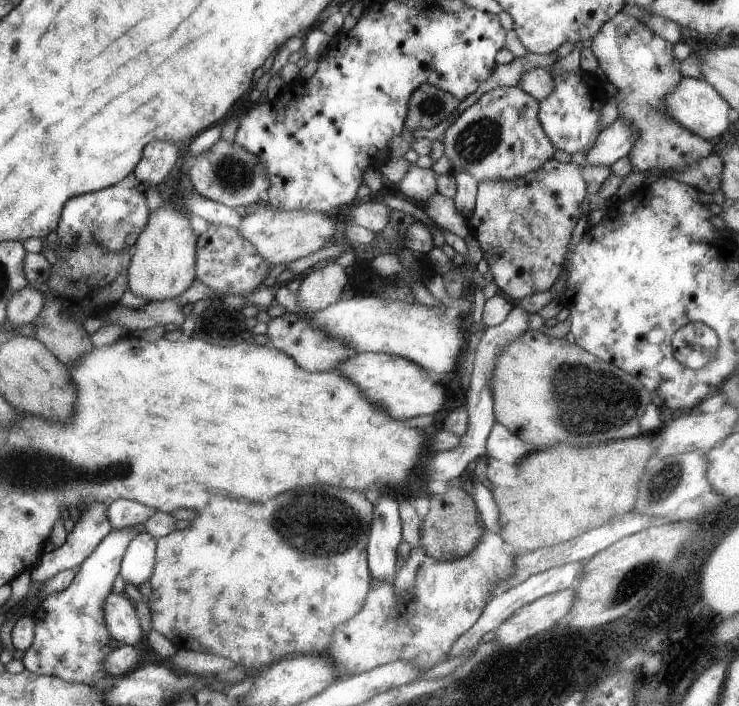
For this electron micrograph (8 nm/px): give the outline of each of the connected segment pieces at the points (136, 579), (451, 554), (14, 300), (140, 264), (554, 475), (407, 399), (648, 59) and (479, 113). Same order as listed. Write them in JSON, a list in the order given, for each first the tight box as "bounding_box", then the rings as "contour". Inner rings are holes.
[{"bounding_box":[120,533,157,587],"contour":[[[150,533],[136,534],[123,556],[123,568],[120,569],[120,576],[124,582],[137,587],[148,582],[155,569],[157,550],[157,539]]]},{"bounding_box":[421,482,486,561],"contour":[[[450,482],[444,494],[428,496],[431,505],[421,529],[421,543],[424,544],[427,556],[439,561],[452,561],[465,557],[479,545],[486,528],[472,495],[473,492],[464,491],[458,483]]]},{"bounding_box":[7,288,44,327],"contour":[[[25,288],[12,294],[7,305],[7,319],[13,326],[22,327],[31,324],[32,320],[42,311],[44,295],[33,288]]]},{"bounding_box":[128,205,196,301],"contour":[[[163,205],[151,212],[147,227],[135,243],[128,270],[131,292],[150,301],[178,299],[196,277],[196,238],[186,216]]]},{"bounding_box":[491,435,657,555],"contour":[[[639,435],[628,440],[606,442],[600,446],[576,448],[568,444],[557,444],[527,454],[518,462],[519,478],[522,482],[508,490],[491,490],[500,506],[500,536],[513,546],[518,555],[566,542],[588,530],[611,521],[616,515],[631,512],[638,501],[639,482],[647,473],[647,464],[656,453],[654,442],[657,436]]]},{"bounding_box":[337,353,446,421],"contour":[[[357,353],[352,358],[348,358],[348,361],[343,365],[339,365],[337,371],[344,378],[348,378],[354,386],[358,386],[374,406],[380,406],[392,418],[401,421],[414,416],[436,414],[442,408],[444,398],[446,398],[444,388],[426,374],[426,369],[408,358],[398,358],[392,354]]]},{"bounding_box":[591,14,715,177],"contour":[[[616,14],[592,38],[591,49],[599,62],[599,71],[603,73],[605,81],[611,82],[617,88],[617,102],[619,116],[635,131],[638,136],[628,158],[631,160],[633,171],[650,172],[662,177],[668,173],[681,173],[690,165],[715,153],[713,143],[703,139],[700,135],[693,134],[685,126],[676,122],[667,113],[667,96],[680,84],[683,76],[680,63],[672,54],[673,43],[660,38],[651,27],[646,26],[640,19],[633,15]]]},{"bounding_box":[442,86,557,183],"contour":[[[518,86],[498,87],[480,96],[470,108],[456,116],[456,120],[442,134],[444,153],[453,165],[453,171],[469,173],[480,183],[484,180],[518,180],[540,169],[552,159],[557,149],[539,122],[539,102]]]}]

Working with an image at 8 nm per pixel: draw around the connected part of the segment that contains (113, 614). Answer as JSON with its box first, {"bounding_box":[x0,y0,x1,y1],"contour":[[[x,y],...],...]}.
{"bounding_box":[104,593,144,646],"contour":[[[110,593],[104,601],[104,618],[111,638],[122,644],[134,646],[144,638],[144,630],[140,628],[140,620],[136,610],[126,596]]]}

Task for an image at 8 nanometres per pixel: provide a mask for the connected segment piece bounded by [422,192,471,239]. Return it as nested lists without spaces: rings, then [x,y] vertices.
[[[438,192],[426,201],[425,210],[422,213],[428,222],[435,224],[444,232],[453,233],[461,239],[471,234],[467,218],[464,218],[456,209],[453,200]]]

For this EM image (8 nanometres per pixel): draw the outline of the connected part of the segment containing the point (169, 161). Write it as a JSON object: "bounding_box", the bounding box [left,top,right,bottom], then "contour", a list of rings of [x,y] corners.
{"bounding_box":[134,139,181,187],"contour":[[[156,139],[144,148],[142,161],[135,167],[134,178],[140,184],[157,187],[170,173],[179,158],[181,146]]]}

